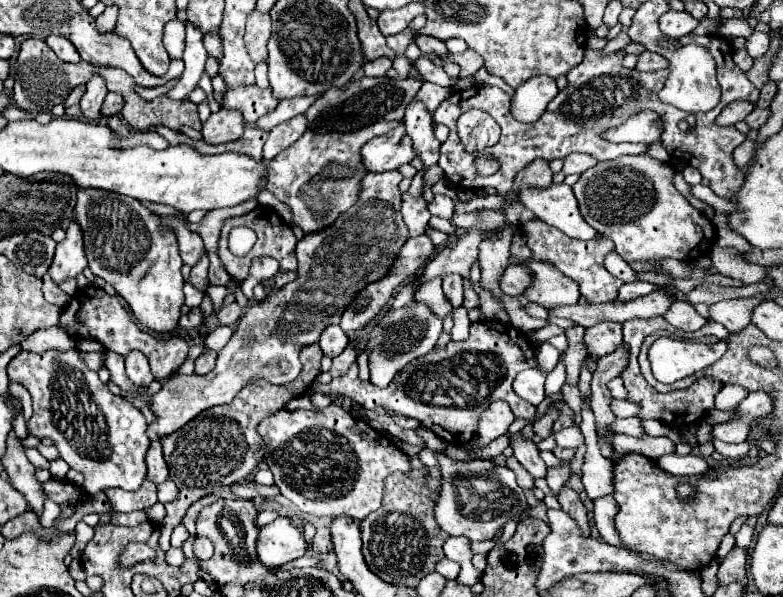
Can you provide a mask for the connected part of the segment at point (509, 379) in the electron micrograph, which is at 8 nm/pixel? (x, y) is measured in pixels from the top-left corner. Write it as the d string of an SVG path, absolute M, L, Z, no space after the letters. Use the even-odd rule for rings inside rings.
M493 320L493 326L487 324L487 322L475 322L471 324L471 334L465 342L449 342L447 348L443 350L431 350L425 358L421 360L415 360L413 364L409 364L409 368L403 368L393 384L389 384L389 388L373 388L373 384L367 384L363 380L359 380L357 376L357 364L353 364L347 374L343 374L341 378L333 378L327 385L320 385L316 392L324 394L343 394L343 396L349 396L353 398L357 404L361 404L365 410L373 410L373 412L379 412L379 414L401 414L401 416L407 416L407 418L415 418L419 420L425 428L431 428L431 426L441 426L443 430L451 432L453 436L457 436L459 442L467 444L475 430L477 430L477 420L481 416L483 410L489 408L491 402L495 400L507 400L513 414L519 416L519 418L533 418L533 414L537 412L537 406L529 406L525 404L525 400L521 400L511 384L513 384L513 378L527 368L537 368L537 350L535 346L529 342L527 336L519 334L519 330L515 330L513 326L509 324L501 324L501 322L495 322Z

